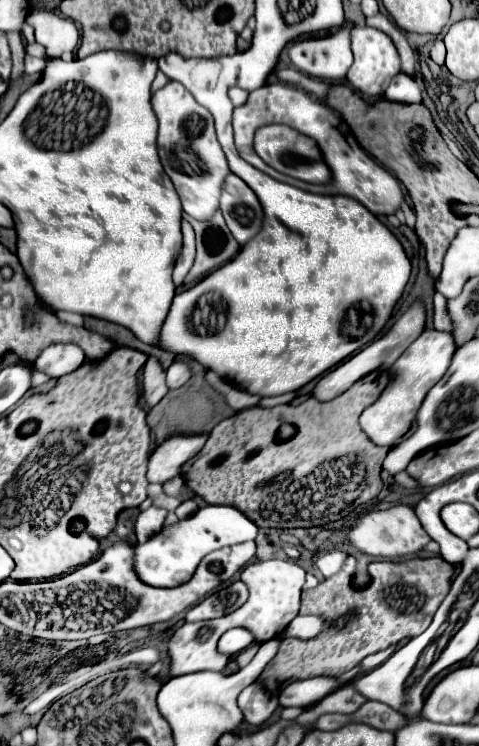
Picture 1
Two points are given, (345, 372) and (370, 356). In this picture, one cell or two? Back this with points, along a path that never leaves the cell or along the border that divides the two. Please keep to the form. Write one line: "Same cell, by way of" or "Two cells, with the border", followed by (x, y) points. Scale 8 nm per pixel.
Same cell, by way of (357, 366)

